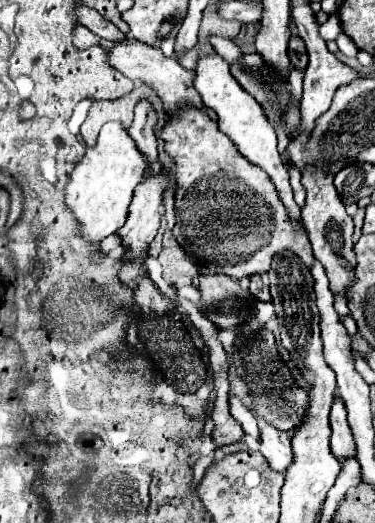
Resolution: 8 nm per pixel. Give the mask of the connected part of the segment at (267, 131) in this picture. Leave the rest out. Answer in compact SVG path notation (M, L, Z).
M210 54L210 56L200 56L198 66L194 70L194 86L200 92L204 104L208 108L212 108L218 114L218 126L220 130L238 146L238 150L254 164L258 164L274 182L282 202L286 204L290 218L298 220L300 218L300 206L294 202L292 198L292 188L288 184L288 172L282 166L280 154L276 150L276 132L274 126L266 120L266 114L262 112L262 106L254 100L254 96L250 96L246 90L242 90L242 86L234 80L234 76L230 74L230 66L226 60L222 60L218 54Z

